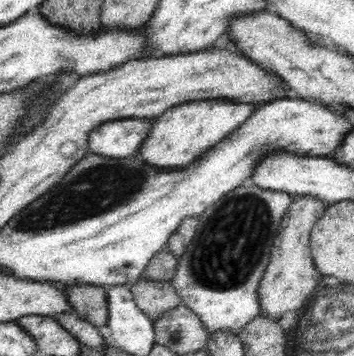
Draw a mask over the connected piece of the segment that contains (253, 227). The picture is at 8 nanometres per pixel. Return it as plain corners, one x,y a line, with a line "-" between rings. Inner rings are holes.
242,185
224,194
199,216
196,234
186,246
186,253
179,258
171,282
182,304
200,317
209,336
221,331
232,331
232,334
239,336
244,326
261,314
262,304
258,301
258,286
270,264
276,235
292,201
293,197
288,192
264,190
258,186
246,188

